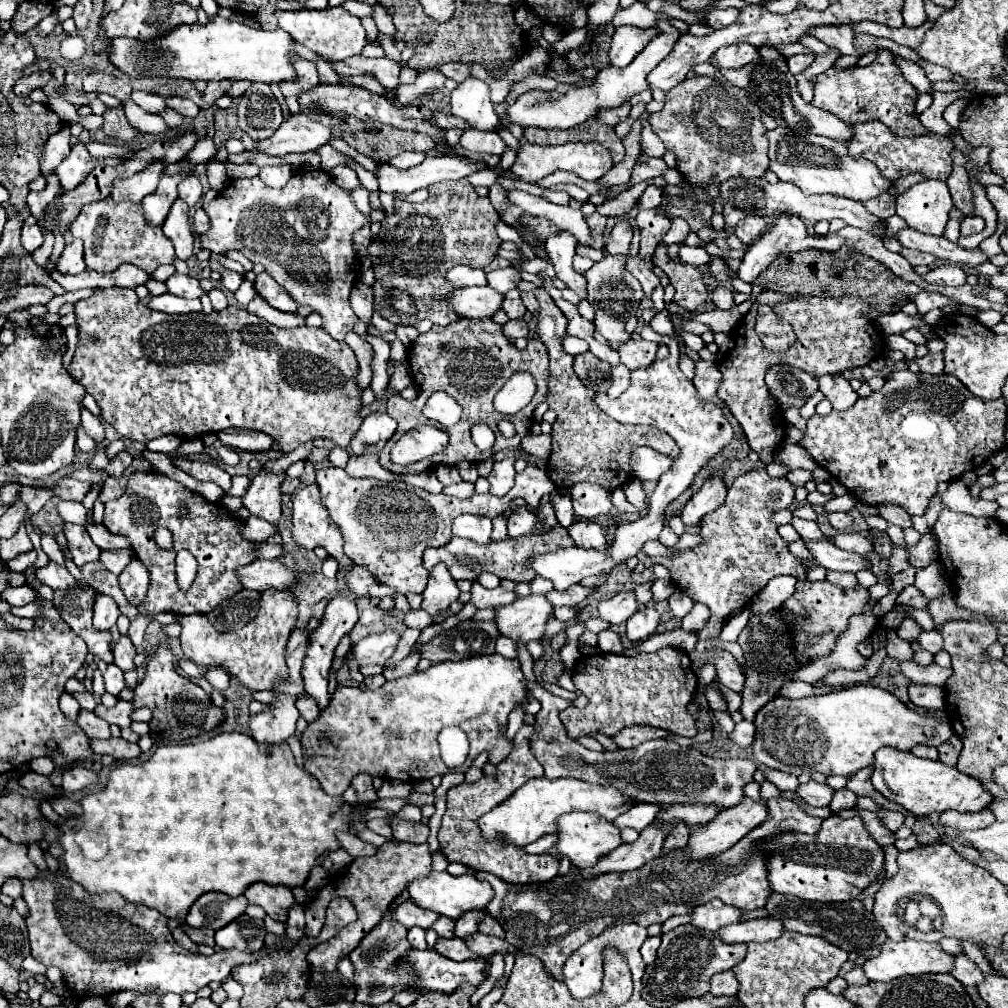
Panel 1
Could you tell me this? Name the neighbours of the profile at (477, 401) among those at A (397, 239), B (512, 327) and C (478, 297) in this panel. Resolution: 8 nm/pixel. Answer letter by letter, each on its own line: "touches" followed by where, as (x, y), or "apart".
A: touches (445, 324)
B: touches (505, 334)
C: touches (474, 318)

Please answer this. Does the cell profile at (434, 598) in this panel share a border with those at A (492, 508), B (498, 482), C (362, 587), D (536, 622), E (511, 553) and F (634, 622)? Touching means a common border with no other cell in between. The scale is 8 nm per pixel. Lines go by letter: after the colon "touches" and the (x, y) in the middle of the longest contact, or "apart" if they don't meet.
A: touches (426, 583)
B: apart
C: apart
D: apart
E: touches (446, 568)
F: apart

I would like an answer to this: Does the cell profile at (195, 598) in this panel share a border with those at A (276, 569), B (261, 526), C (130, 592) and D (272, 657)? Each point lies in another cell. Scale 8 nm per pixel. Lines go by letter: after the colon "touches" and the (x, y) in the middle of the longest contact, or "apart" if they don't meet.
A: touches (240, 567)
B: touches (245, 538)
C: touches (149, 575)
D: touches (191, 613)

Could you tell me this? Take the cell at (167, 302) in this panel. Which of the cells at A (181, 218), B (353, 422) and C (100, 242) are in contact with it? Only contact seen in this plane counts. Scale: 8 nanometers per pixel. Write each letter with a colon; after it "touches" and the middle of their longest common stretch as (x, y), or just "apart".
A: apart
B: touches (167, 312)
C: apart

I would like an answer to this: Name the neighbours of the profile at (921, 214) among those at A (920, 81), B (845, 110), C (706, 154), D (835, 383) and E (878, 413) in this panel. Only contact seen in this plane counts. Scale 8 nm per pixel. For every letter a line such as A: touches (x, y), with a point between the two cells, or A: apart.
A: apart
B: apart
C: apart
D: apart
E: apart

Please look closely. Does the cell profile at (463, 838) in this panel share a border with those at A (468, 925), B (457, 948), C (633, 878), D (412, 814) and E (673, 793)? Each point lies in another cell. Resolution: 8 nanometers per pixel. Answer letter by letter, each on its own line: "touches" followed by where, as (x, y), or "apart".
A: apart
B: apart
C: touches (513, 882)
D: apart
E: touches (536, 759)

